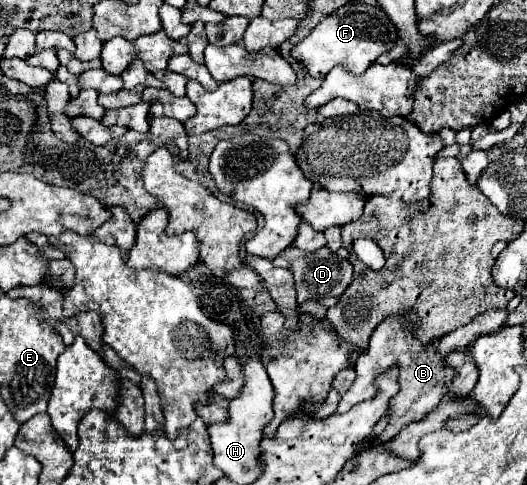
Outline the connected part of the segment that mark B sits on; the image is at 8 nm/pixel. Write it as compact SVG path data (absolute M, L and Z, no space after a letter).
M390 316L372 332L366 354L358 356L358 360L354 364L358 378L354 380L350 390L346 394L342 394L338 408L336 408L336 414L344 414L344 410L350 410L354 404L358 404L362 400L370 400L372 396L376 396L376 392L378 392L374 386L376 378L384 372L390 372L394 366L400 368L400 376L398 376L400 392L390 400L388 426L376 438L376 444L388 442L406 424L410 424L412 420L420 420L424 414L428 414L432 408L436 408L440 404L444 392L446 392L446 382L454 376L454 372L446 368L444 360L440 360L436 356L436 344L424 346L420 340L416 340L412 336L410 330L406 330L406 320L402 320L402 316Z

